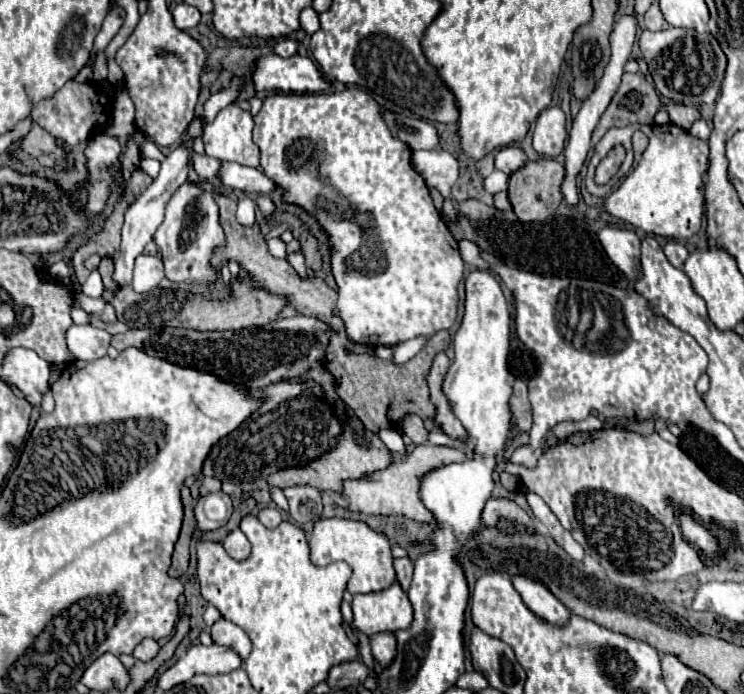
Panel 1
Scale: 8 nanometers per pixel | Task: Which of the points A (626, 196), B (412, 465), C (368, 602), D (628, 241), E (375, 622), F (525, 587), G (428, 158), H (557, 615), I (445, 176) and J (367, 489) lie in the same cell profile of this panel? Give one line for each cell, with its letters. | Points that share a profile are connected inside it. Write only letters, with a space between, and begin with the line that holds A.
A
B J
C E
D
F H
G I

